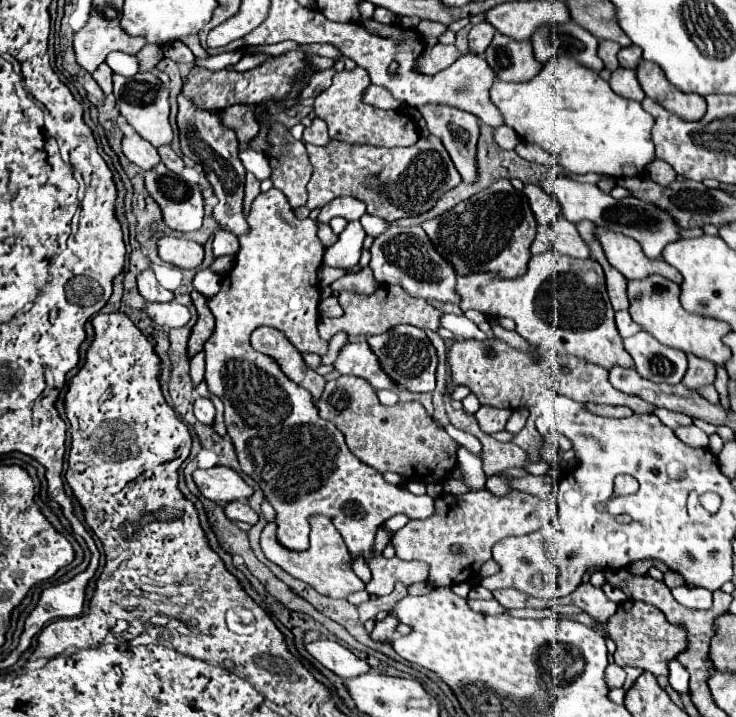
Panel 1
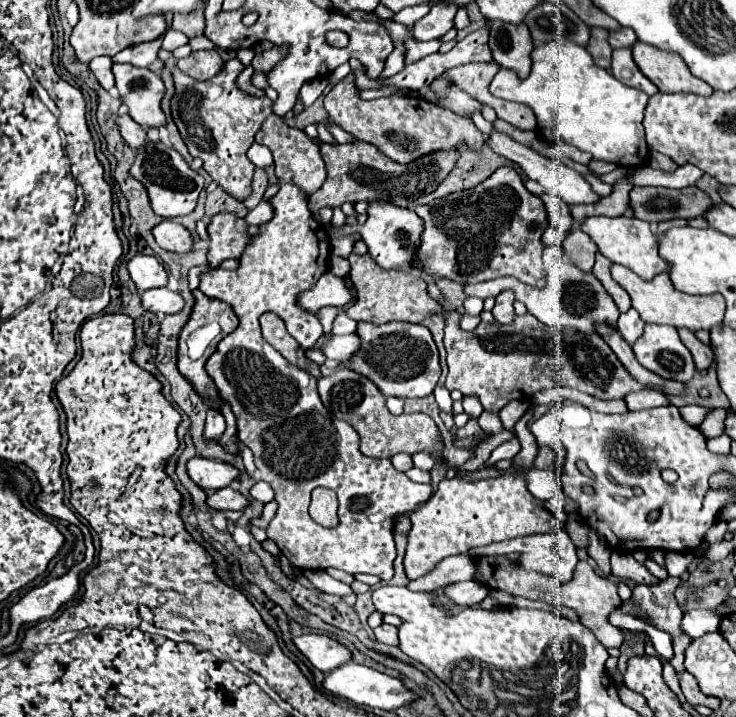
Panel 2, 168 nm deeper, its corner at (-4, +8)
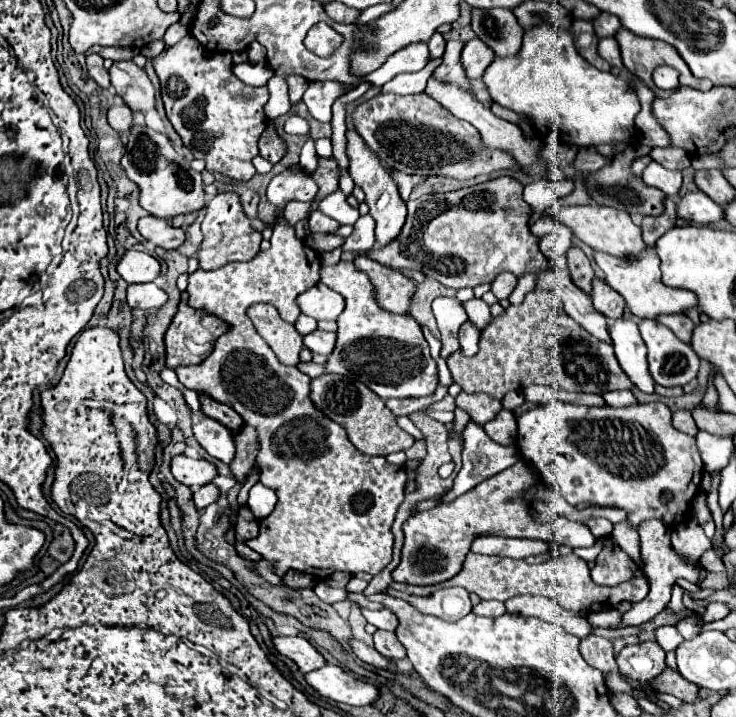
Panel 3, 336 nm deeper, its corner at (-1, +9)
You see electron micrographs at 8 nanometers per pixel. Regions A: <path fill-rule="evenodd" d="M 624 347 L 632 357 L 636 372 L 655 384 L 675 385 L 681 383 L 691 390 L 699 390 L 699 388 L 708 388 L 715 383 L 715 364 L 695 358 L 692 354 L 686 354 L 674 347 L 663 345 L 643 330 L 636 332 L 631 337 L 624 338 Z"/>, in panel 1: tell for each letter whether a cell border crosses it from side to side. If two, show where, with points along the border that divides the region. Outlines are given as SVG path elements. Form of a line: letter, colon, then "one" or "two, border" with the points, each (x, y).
A: two, border (688, 354), (687, 367), (680, 380), (681, 382)

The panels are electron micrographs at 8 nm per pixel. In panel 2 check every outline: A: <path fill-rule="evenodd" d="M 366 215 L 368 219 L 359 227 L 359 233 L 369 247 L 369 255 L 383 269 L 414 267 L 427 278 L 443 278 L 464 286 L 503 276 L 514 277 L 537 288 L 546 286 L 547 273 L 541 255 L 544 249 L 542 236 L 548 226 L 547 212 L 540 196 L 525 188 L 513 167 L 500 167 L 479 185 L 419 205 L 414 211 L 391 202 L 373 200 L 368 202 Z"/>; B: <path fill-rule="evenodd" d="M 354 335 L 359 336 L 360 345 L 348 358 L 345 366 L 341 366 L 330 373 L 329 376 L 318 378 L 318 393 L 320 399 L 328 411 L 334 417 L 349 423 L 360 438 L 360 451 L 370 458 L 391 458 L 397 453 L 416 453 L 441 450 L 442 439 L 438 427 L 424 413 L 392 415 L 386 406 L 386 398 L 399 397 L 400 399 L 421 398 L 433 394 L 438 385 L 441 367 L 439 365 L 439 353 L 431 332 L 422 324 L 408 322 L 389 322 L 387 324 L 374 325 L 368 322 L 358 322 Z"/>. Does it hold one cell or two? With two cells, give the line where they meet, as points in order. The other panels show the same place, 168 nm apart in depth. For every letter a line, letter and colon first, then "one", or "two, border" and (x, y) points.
A: two, border (414, 210), (422, 224), (419, 242), (411, 257), (413, 266)
B: two, border (343, 366), (365, 376), (385, 398)

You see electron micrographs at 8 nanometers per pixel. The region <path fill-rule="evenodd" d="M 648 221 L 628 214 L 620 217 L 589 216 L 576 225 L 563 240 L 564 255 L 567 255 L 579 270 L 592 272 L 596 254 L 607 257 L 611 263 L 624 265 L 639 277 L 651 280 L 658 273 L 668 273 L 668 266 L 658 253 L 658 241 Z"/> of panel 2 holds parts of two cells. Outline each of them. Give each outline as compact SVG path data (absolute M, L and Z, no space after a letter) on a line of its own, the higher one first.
M630 214L620 217L589 216L576 226L597 245L598 253L607 257L611 263L629 267L642 279L651 280L658 273L668 273L668 266L658 253L658 241L648 221Z
M573 227L563 240L564 255L567 255L579 270L592 272L598 248L586 233Z

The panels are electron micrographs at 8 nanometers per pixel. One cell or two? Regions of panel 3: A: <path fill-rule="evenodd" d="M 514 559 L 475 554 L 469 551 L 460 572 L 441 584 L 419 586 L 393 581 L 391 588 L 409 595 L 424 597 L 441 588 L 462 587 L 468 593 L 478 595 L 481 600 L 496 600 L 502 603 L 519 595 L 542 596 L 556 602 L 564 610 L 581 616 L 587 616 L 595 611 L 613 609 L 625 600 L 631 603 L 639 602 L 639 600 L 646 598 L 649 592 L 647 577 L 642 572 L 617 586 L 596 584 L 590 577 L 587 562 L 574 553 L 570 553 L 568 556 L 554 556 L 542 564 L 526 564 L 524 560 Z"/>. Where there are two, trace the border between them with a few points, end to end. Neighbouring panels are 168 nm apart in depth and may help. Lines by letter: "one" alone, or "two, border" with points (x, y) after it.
A: one

